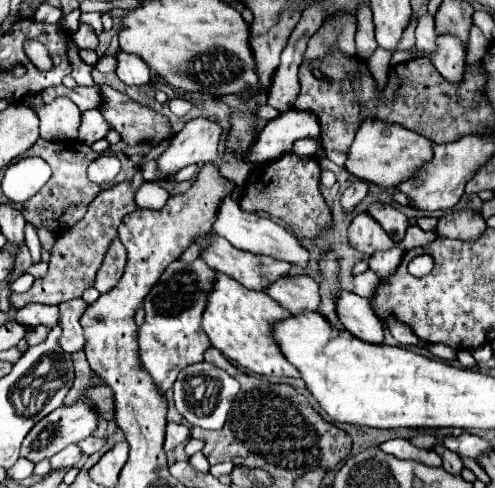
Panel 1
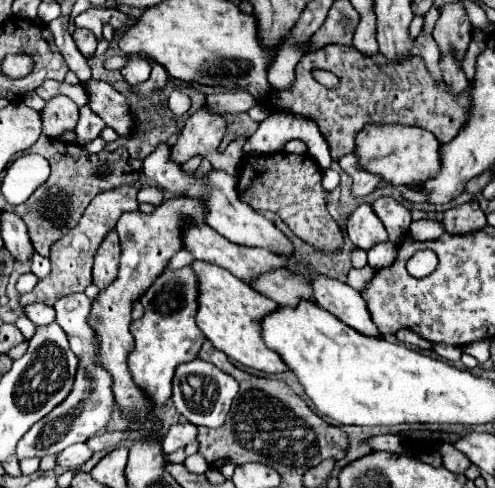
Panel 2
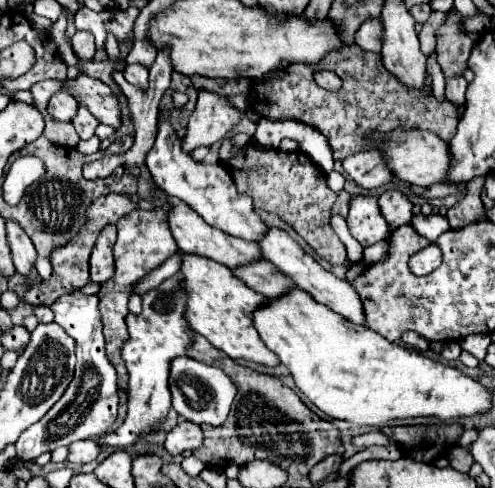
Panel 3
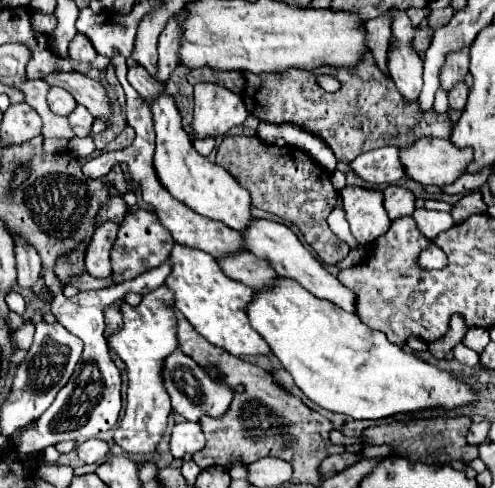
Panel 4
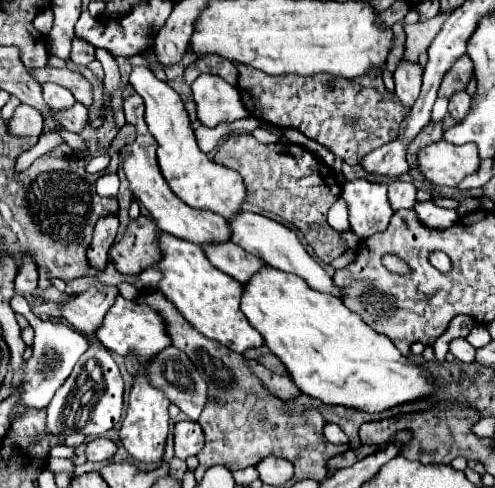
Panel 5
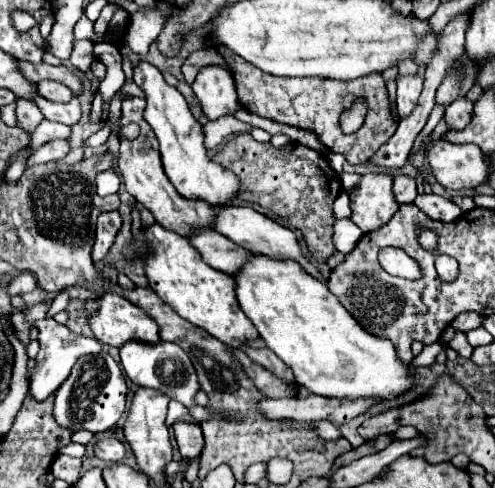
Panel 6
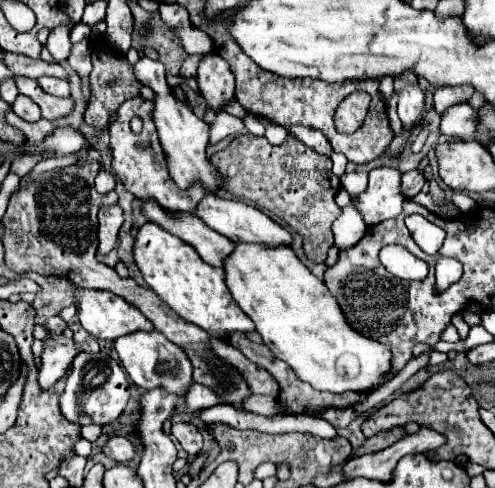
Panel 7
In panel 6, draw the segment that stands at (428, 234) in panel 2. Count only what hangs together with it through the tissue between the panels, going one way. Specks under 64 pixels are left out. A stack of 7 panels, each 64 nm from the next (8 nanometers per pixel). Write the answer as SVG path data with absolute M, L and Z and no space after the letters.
M420 194L416 198L416 206L424 210L430 218L442 222L454 222L462 216L462 210L450 198L442 198L438 194Z

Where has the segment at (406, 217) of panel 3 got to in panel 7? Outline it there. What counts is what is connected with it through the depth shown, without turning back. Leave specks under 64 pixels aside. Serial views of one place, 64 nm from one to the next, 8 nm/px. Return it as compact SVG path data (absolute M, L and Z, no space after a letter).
M412 170L412 172L402 174L402 192L406 198L416 196L424 184L426 184L426 176L422 170Z

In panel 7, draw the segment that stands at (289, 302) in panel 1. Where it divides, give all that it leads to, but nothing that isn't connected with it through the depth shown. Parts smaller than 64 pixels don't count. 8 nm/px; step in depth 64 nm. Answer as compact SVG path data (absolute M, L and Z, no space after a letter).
M140 200L140 204L142 214L148 220L156 222L160 228L168 230L170 234L194 246L196 252L202 256L202 260L212 266L222 266L222 260L234 250L232 240L210 230L194 214L188 216L188 212L164 212L160 210L160 204L156 204L154 200Z

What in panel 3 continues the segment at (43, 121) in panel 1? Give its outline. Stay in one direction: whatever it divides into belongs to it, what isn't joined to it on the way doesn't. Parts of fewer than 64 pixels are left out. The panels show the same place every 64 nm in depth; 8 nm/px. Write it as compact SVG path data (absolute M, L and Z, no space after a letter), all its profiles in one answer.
M74 98L72 100L50 100L48 102L50 116L56 120L62 120L62 122L70 122L76 114L76 108L78 108L78 102Z

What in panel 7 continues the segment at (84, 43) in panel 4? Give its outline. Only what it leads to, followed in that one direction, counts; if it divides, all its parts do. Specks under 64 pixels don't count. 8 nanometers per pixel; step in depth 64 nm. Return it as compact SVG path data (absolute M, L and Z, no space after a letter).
M82 40L82 42L78 42L78 44L72 46L72 52L70 52L70 56L68 56L68 64L72 66L72 70L74 70L82 80L88 78L90 72L92 72L90 50L92 50L90 42L88 42L88 40Z

